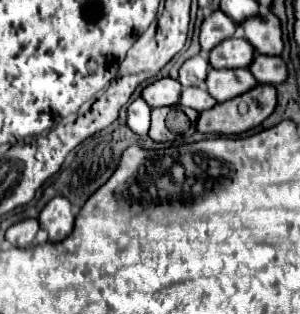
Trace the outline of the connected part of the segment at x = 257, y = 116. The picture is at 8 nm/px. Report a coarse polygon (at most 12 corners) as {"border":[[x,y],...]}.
{"border":[[259,84],[201,112],[203,134],[243,134],[275,110],[275,86]]}

